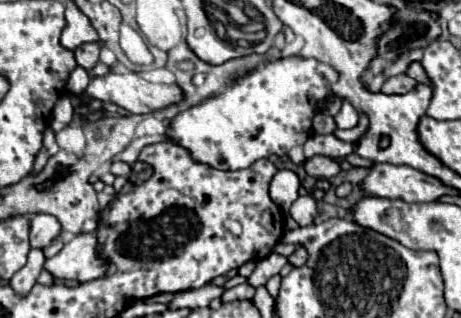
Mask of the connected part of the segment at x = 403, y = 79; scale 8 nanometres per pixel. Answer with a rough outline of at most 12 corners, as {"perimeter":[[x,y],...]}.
{"perimeter":[[407,74],[383,82],[383,94],[407,94],[417,86]]}

